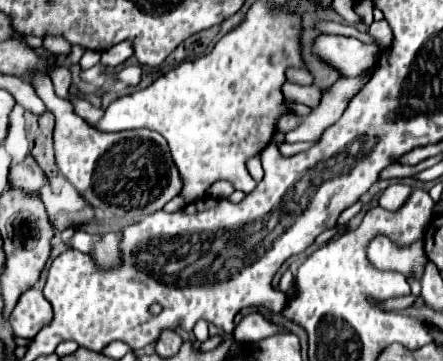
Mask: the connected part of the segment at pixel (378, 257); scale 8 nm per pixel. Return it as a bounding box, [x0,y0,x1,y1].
[367,234,427,280]

